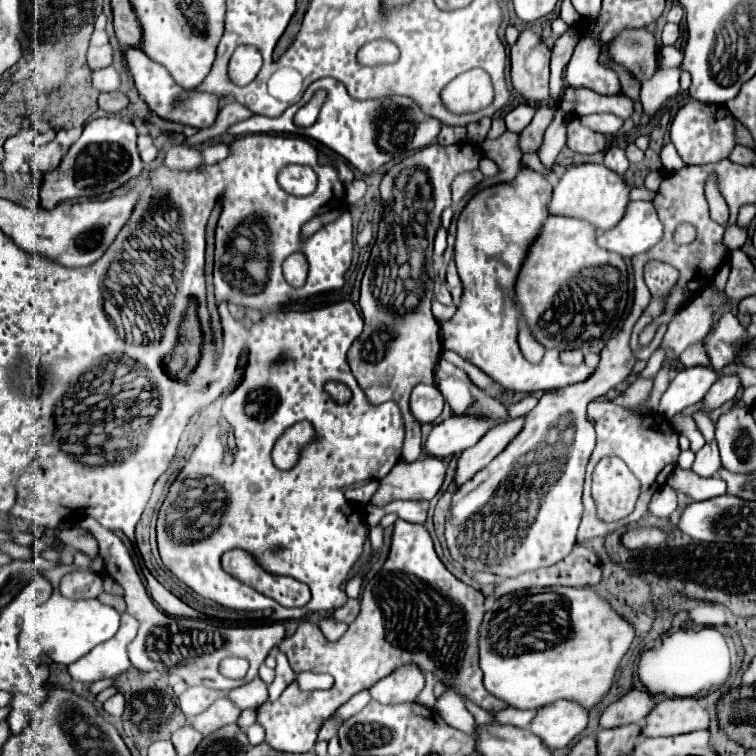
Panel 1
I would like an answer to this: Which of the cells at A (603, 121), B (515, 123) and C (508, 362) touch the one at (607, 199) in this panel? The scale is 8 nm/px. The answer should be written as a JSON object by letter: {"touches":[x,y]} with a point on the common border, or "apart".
{"A":"apart","B":"apart","C":{"touches":[550,200]}}

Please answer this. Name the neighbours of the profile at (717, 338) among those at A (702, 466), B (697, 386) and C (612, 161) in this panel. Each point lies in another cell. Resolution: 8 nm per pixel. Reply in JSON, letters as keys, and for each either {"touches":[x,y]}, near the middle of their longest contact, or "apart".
{"A":"apart","B":{"touches":[714,368]},"C":"apart"}

